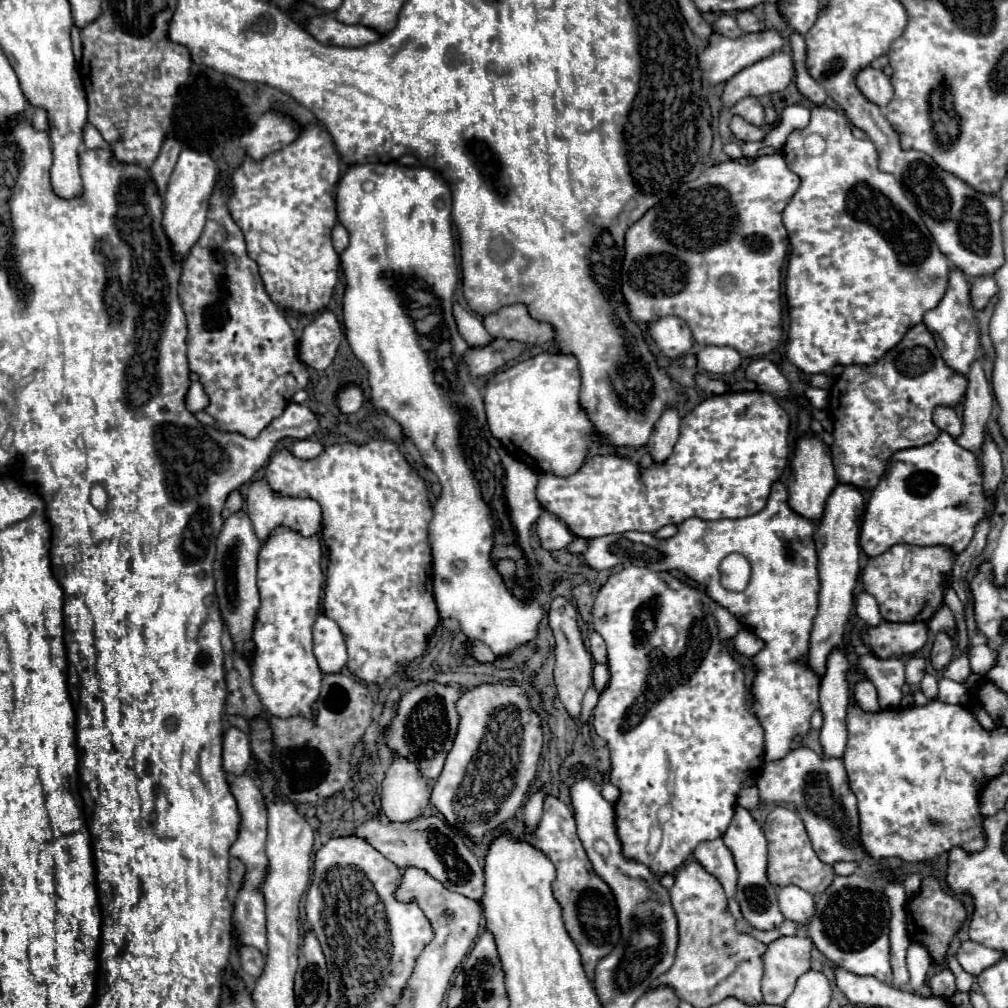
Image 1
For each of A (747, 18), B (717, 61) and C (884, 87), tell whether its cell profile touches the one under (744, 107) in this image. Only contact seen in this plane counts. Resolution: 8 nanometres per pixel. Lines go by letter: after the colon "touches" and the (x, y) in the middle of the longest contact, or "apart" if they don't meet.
A: apart
B: apart
C: apart

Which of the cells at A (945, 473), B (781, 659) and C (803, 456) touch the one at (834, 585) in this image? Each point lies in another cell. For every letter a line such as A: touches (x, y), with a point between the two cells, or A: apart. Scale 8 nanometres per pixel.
A: touches (860, 526)
B: touches (817, 605)
C: touches (825, 502)

